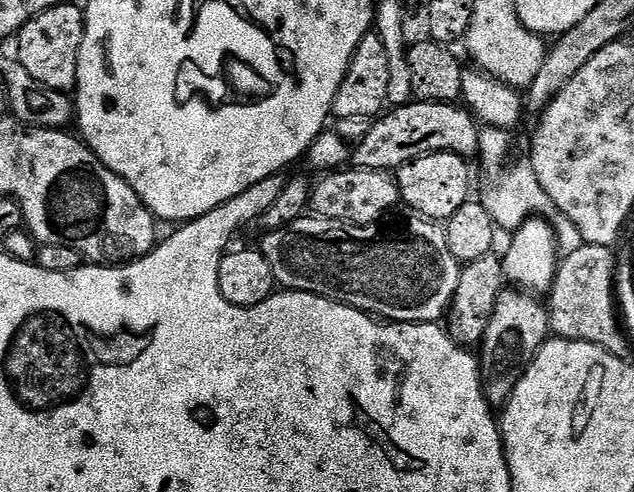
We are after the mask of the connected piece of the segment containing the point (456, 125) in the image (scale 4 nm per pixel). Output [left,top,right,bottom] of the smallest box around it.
[351,100,482,172]

